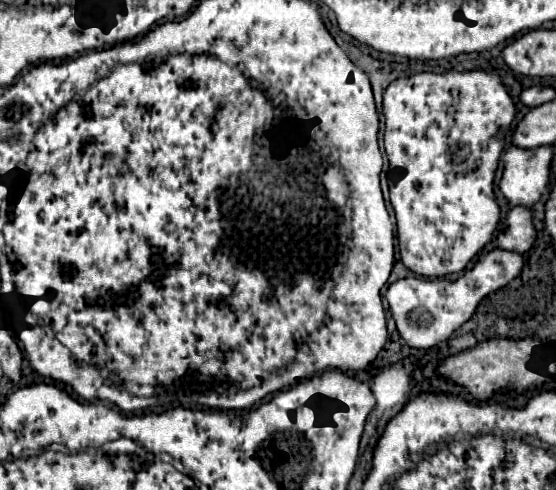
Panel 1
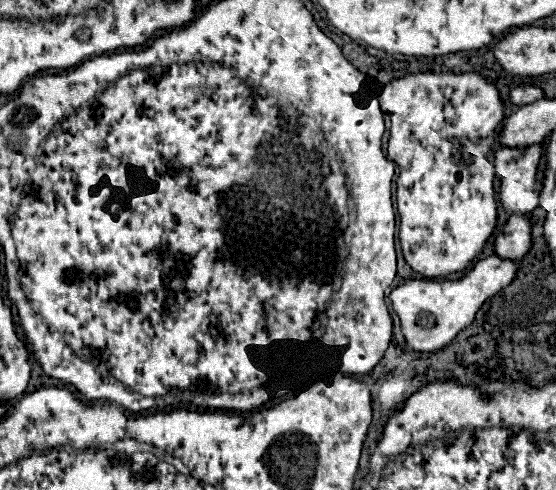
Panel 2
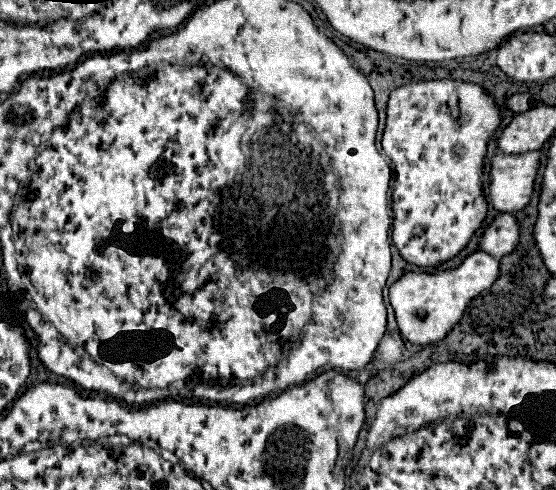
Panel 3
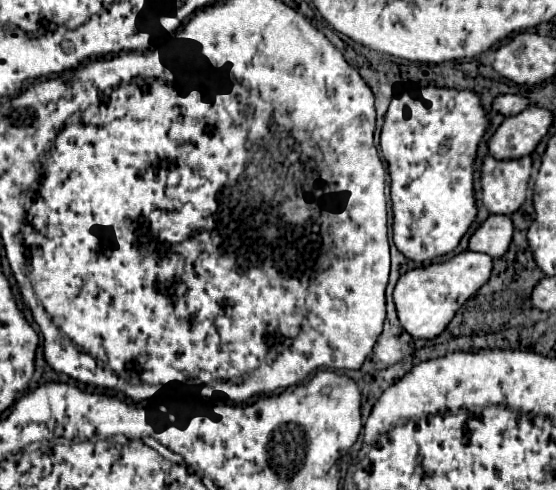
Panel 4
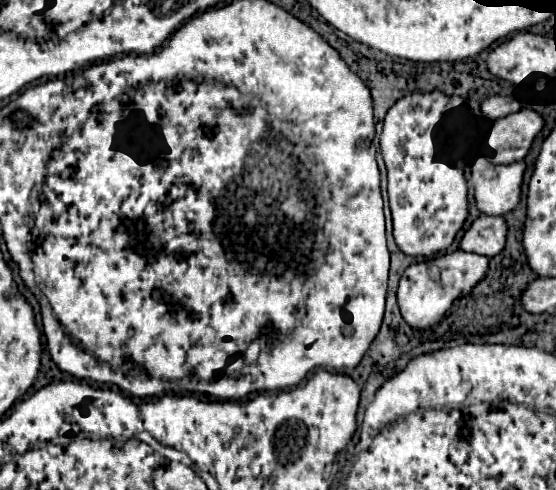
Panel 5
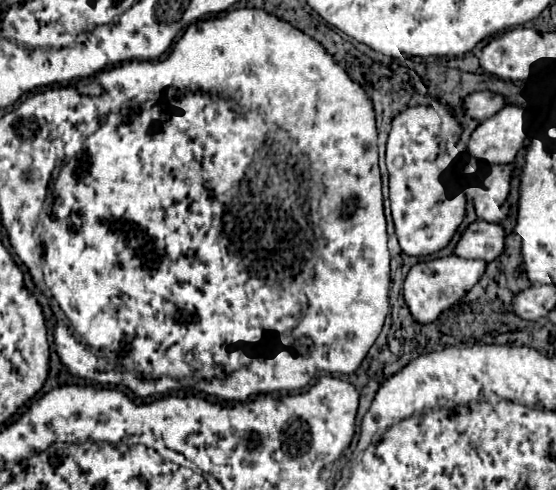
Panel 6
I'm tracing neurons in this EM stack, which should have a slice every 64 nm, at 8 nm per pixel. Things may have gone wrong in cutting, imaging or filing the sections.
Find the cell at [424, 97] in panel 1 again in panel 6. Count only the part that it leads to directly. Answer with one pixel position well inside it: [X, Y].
[428, 204]

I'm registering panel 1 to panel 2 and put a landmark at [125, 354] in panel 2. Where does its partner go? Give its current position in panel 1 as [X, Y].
[120, 350]

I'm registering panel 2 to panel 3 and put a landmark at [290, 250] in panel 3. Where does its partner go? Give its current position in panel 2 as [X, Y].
[295, 254]

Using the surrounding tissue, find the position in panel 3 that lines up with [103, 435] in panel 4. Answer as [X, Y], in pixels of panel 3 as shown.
[103, 435]

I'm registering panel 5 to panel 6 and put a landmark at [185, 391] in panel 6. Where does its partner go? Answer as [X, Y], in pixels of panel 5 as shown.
[181, 386]

